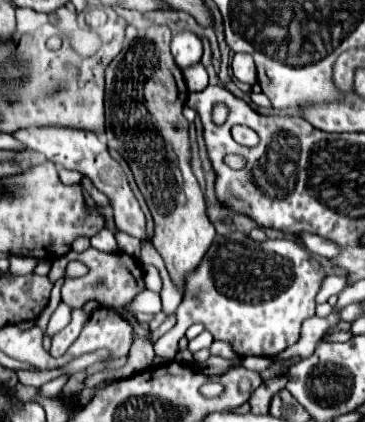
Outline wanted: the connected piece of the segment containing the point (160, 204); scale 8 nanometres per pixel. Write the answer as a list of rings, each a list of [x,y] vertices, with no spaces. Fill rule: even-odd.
[[[149,29],[143,31],[137,41],[133,41],[129,47],[125,47],[105,69],[105,101],[107,101],[107,141],[109,149],[117,149],[123,159],[127,161],[135,183],[139,191],[143,193],[149,211],[155,221],[155,233],[153,233],[153,245],[159,251],[159,255],[165,261],[165,267],[169,271],[169,277],[173,285],[179,289],[181,295],[185,295],[185,273],[195,271],[199,267],[199,261],[207,253],[211,239],[215,237],[215,227],[209,223],[205,215],[205,199],[199,187],[199,181],[195,179],[191,167],[189,167],[189,135],[187,135],[187,119],[183,117],[183,105],[187,101],[189,89],[185,85],[181,69],[175,65],[169,43],[165,43],[165,31],[163,29]]]

